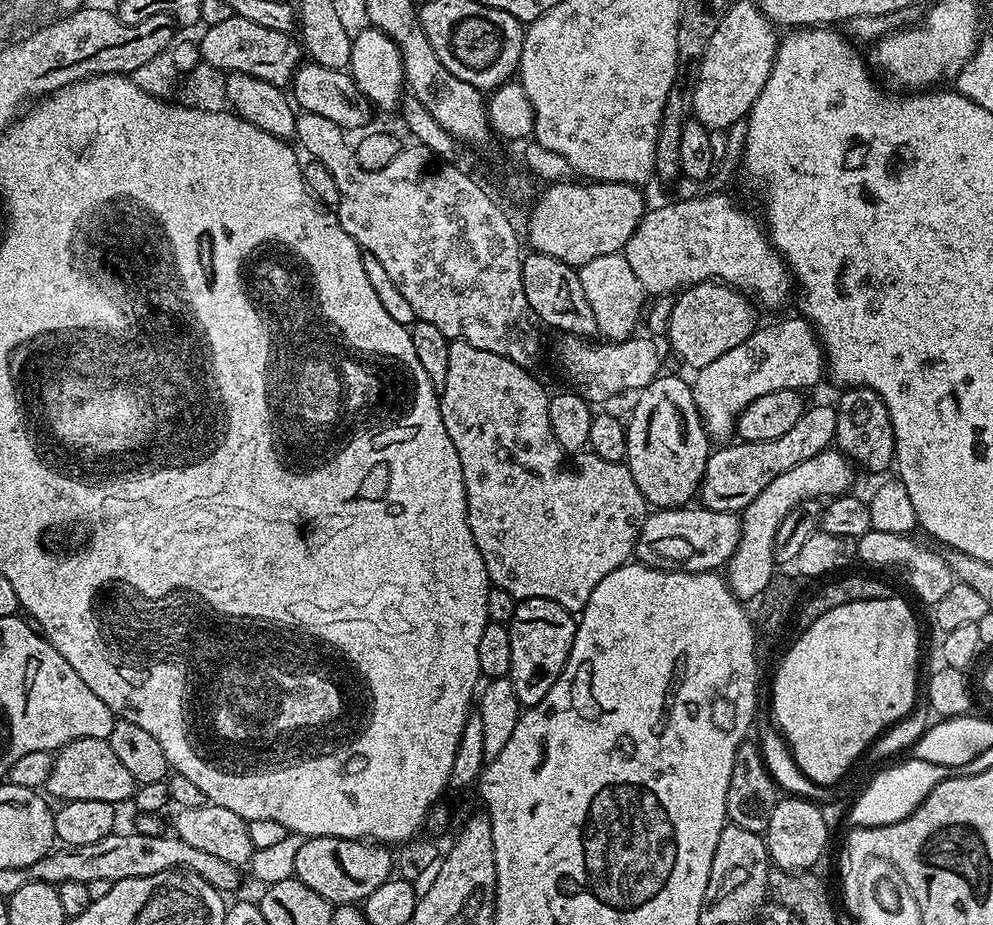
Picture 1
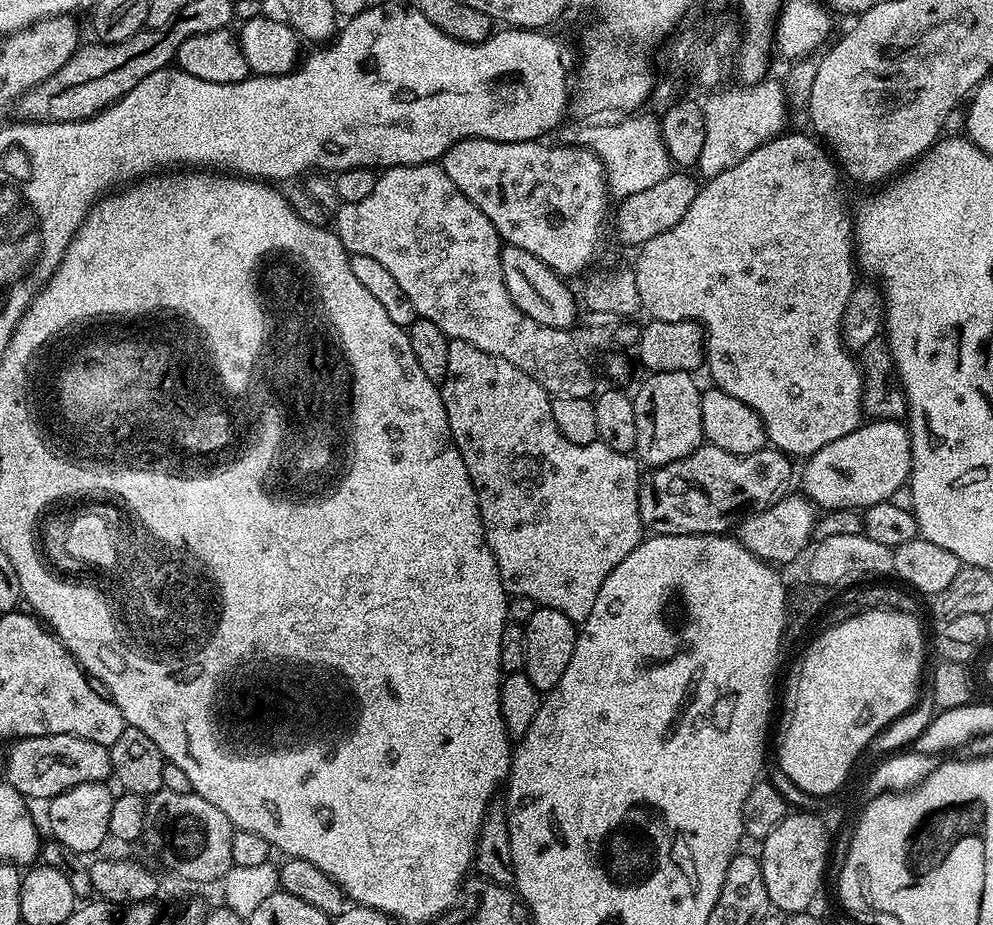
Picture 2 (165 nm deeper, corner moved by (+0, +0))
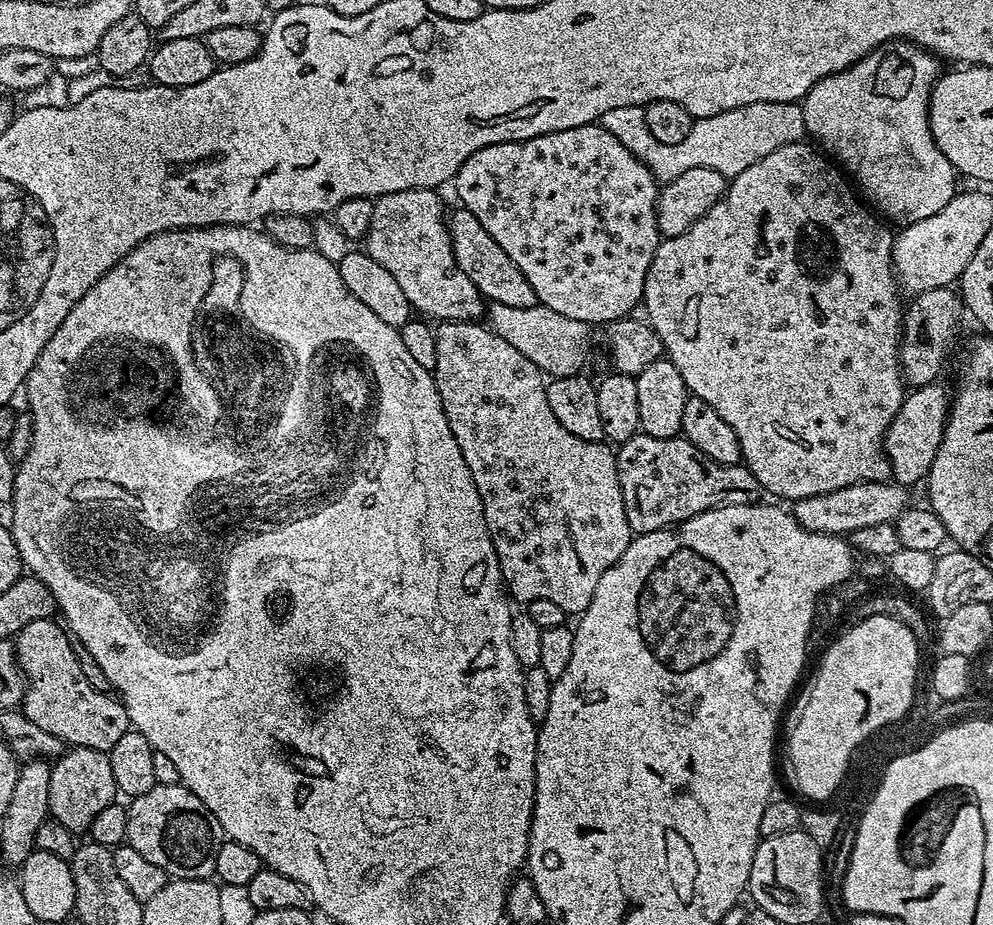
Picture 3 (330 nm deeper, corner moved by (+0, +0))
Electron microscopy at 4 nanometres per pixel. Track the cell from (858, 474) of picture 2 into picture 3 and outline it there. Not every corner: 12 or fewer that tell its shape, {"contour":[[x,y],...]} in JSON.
{"contour":[[943,383],[907,393],[883,438],[901,486],[925,479],[948,421]]}

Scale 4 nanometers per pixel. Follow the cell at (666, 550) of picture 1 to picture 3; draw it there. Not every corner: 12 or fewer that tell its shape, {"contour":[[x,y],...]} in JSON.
{"contour":[[866,482],[791,505],[806,530],[847,537],[894,522],[910,500]]}

